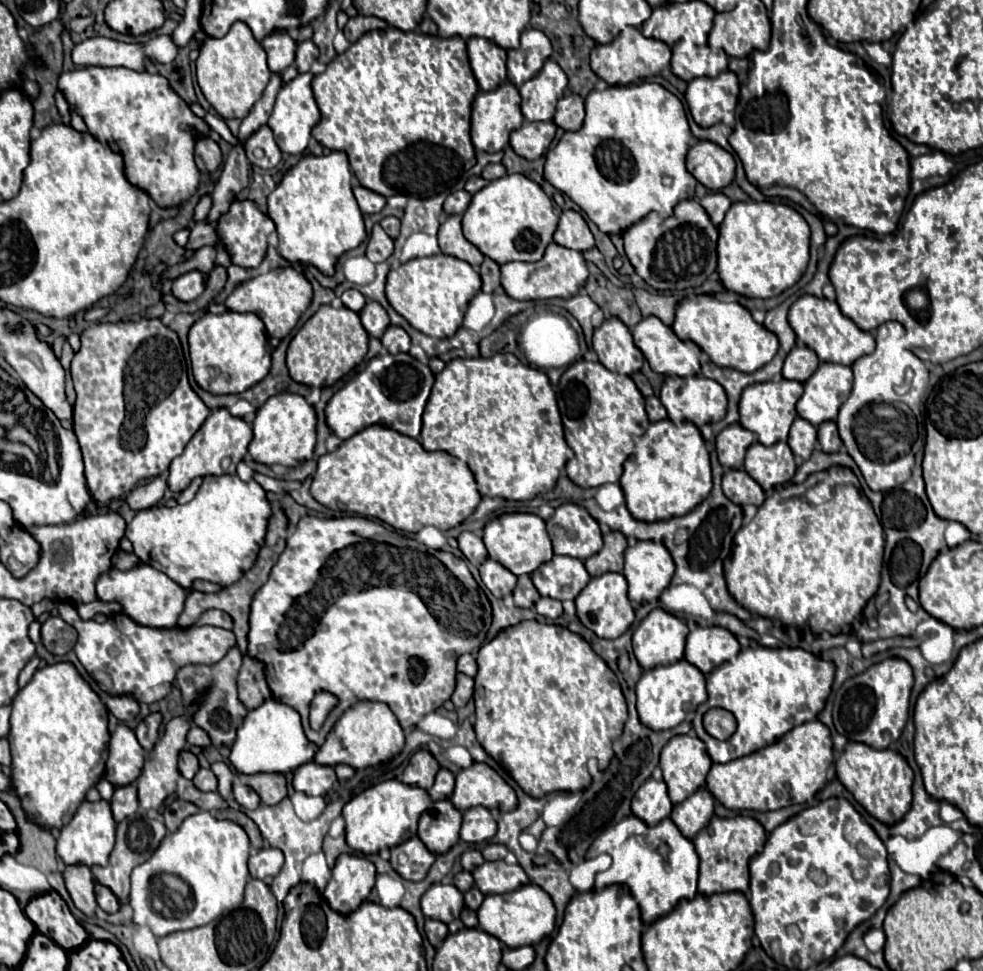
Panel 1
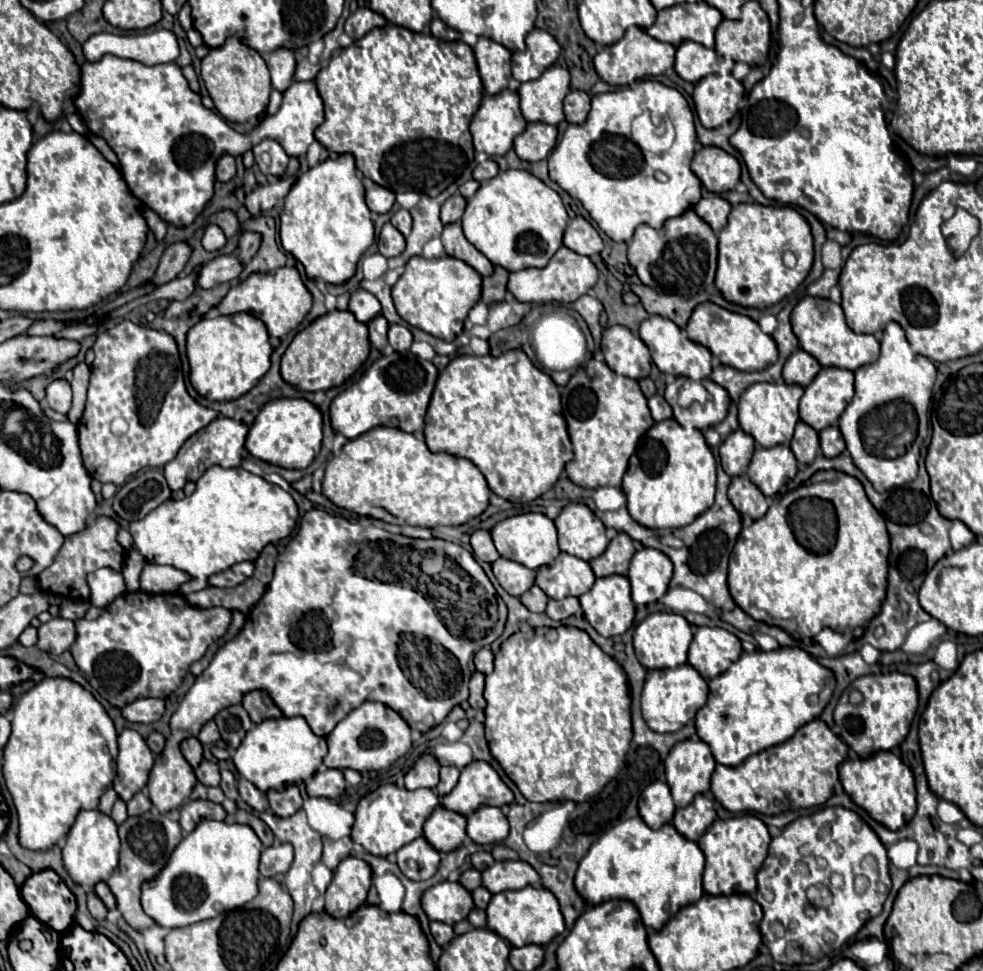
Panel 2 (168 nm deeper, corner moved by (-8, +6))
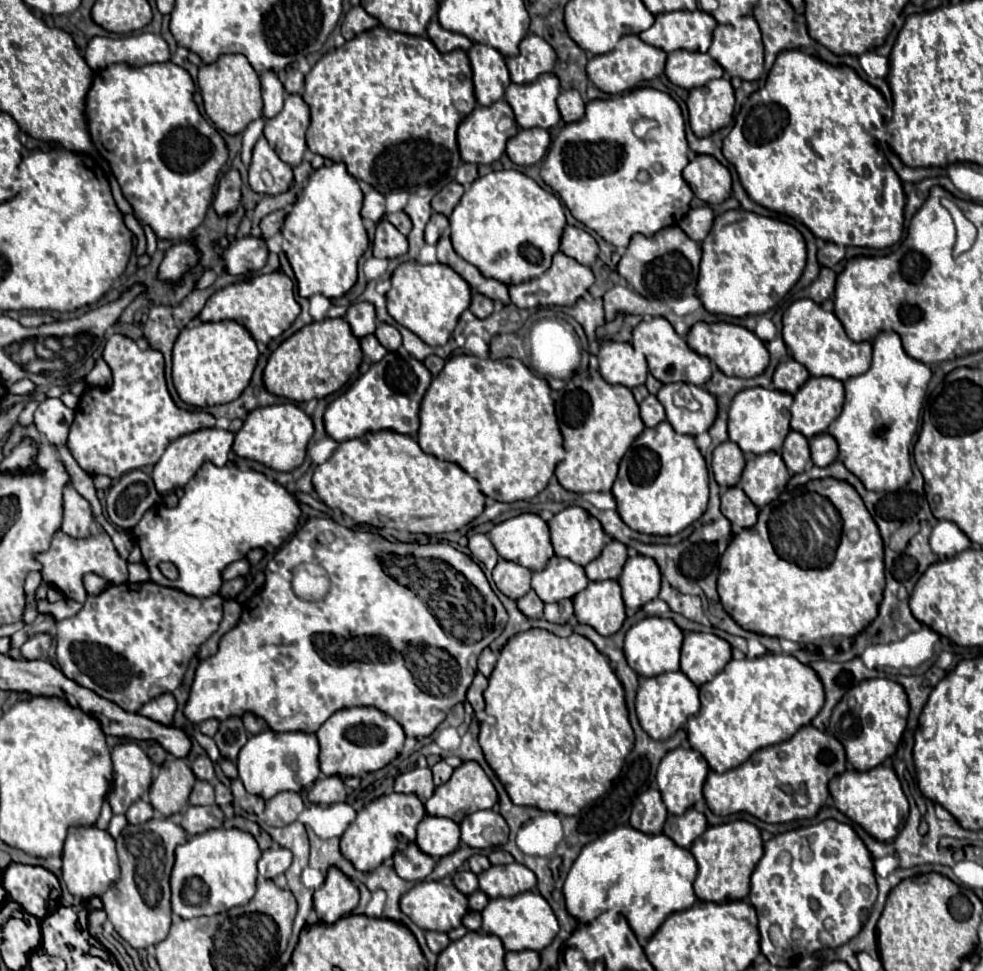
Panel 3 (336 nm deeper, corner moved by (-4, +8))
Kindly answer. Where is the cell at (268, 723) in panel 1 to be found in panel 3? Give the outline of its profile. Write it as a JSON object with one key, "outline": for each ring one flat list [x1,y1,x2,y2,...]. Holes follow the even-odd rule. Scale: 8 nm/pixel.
{"outline":[[264,730,260,734,250,736,248,742,242,746,236,760,238,778,242,780,242,784,250,794,258,794,264,800,284,790,300,792,302,788,314,784,314,780,320,776,318,754,320,754,320,744,316,734]]}

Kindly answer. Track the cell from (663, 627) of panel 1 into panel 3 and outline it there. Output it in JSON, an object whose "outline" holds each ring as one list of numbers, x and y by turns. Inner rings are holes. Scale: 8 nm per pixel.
{"outline":[[644,618,638,624,634,624,626,632,624,642,624,654,628,664,642,676,656,676,662,672,676,672,680,670,680,648,682,648,684,634,678,628,678,624,670,618]]}

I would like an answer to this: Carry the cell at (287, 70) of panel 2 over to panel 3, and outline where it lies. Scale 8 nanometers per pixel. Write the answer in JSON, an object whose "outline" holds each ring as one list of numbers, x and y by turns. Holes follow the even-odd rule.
{"outline":[[274,70,260,72,262,80,262,96,264,96,264,118,272,118,282,110,284,104,284,86,280,76]]}

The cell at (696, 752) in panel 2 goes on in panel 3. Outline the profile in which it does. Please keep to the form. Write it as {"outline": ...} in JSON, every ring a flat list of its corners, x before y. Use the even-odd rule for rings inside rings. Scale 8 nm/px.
{"outline":[[694,748,670,750,658,766,658,788,662,800,672,814,684,814,696,800,702,798,702,786,710,766]]}

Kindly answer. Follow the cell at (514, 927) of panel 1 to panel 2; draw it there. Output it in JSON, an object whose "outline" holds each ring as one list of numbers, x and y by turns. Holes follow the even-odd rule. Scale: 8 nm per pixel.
{"outline":[[526,886,522,890,508,890,494,894,486,908,486,914,488,914,488,928,516,948,526,944,544,946,554,936,564,932,564,918,558,900,550,890,542,886]]}

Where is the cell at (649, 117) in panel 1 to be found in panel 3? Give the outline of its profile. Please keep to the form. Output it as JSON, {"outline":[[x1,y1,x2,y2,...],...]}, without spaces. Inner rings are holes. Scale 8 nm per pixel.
{"outline":[[634,88,628,94,608,100,590,100,586,104,584,118,580,122,566,124,550,144,540,176,554,192,560,194,562,202,568,206,576,220,580,220,586,228,598,232,616,248,626,248,632,234,640,232,644,236,652,236,666,226,678,224,690,210,690,200,694,198,694,194,688,182,682,178,682,170,688,164,690,152,684,126,686,124,678,102,670,94,654,88],[642,116,660,122,660,126,650,132,650,142,638,140,632,132,634,120]]}

